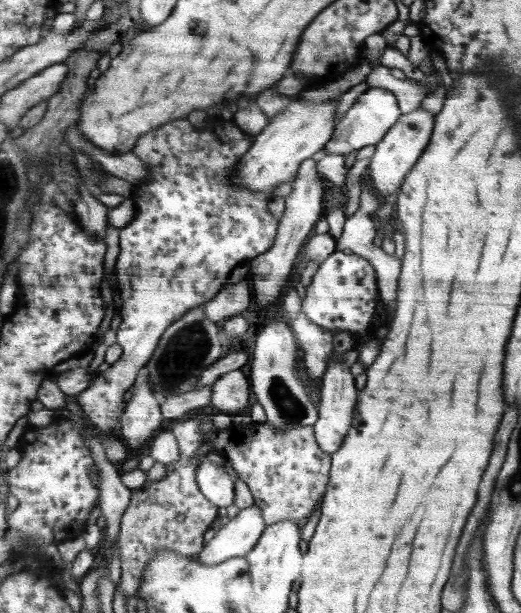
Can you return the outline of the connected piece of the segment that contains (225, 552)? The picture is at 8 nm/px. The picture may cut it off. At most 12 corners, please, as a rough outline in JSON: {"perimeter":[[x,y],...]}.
{"perimeter":[[254,503],[198,553],[202,565],[245,557],[267,528]]}

